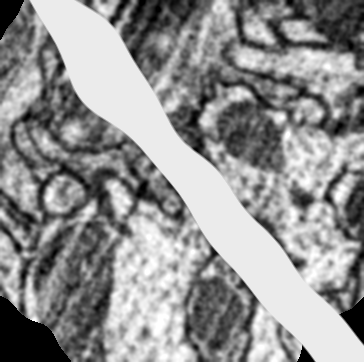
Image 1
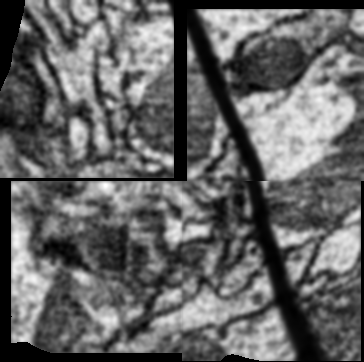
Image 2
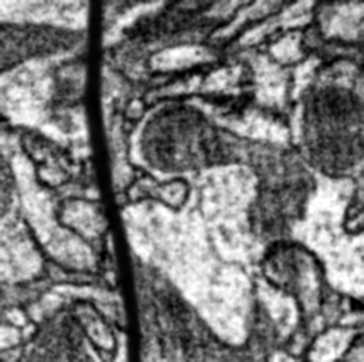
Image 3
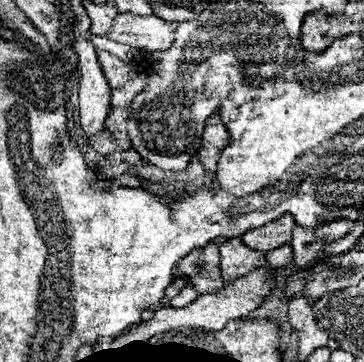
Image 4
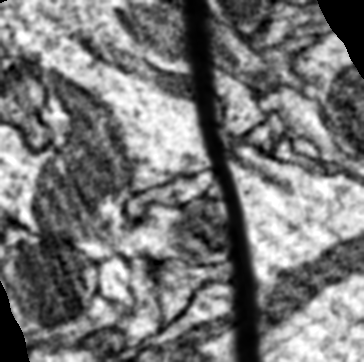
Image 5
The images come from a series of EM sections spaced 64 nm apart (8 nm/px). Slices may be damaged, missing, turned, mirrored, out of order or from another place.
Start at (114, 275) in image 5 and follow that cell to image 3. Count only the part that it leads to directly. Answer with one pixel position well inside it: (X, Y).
(270, 81)

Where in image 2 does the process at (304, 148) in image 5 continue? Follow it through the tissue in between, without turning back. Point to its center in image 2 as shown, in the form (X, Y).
(187, 288)

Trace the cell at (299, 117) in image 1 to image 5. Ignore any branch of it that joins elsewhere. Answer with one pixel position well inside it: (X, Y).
(173, 301)

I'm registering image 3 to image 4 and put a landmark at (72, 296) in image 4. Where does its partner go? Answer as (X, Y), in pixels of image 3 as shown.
(31, 63)

